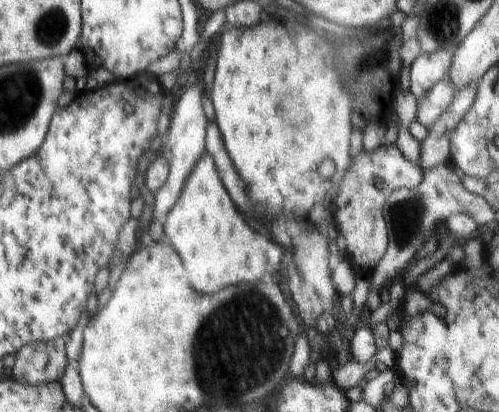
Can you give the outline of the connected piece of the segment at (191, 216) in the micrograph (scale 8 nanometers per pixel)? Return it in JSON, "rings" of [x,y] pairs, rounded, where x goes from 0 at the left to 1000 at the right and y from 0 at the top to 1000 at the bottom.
{"rings":[[[415,367],[403,374],[383,420],[367,447],[363,473],[325,536],[329,583],[347,595],[355,619],[371,643],[371,663],[387,667],[387,701],[399,711],[431,711],[451,692],[475,687],[511,687],[531,672],[531,663],[547,663],[563,648],[567,607],[547,583],[527,575],[503,553],[483,527],[483,512],[471,502],[459,466],[451,459],[443,427],[431,400],[429,381]]]}

